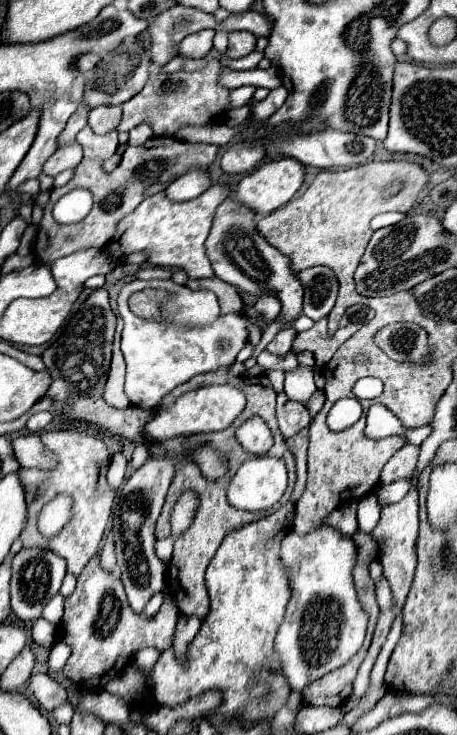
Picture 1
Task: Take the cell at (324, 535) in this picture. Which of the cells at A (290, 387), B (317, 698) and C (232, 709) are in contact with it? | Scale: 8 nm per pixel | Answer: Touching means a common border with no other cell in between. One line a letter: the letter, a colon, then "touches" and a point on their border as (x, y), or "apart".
A: apart
B: touches (326, 674)
C: touches (286, 574)

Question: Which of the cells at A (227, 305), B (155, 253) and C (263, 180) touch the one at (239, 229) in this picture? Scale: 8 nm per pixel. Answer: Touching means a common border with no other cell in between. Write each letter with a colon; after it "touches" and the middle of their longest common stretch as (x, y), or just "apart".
A: touches (227, 282)
B: touches (208, 234)
C: touches (245, 204)

